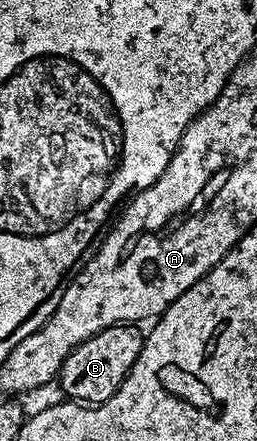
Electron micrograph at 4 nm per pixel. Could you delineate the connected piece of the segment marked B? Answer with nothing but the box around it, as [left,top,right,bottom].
[59,322,146,406]

